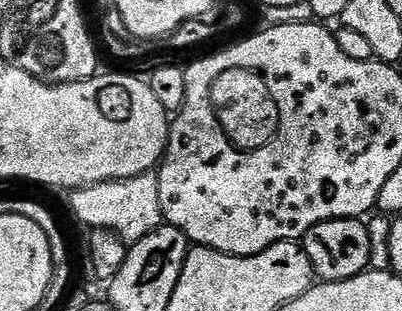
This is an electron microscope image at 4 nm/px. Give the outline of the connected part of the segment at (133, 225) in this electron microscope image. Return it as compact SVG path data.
M146 172L127 180L109 180L103 184L93 184L81 189L78 196L78 216L87 224L87 229L103 228L112 230L127 242L133 242L152 234L152 230L162 227L160 210L160 186L154 172Z

